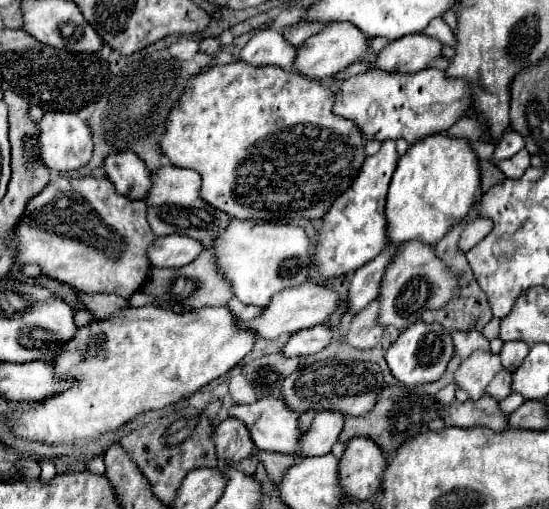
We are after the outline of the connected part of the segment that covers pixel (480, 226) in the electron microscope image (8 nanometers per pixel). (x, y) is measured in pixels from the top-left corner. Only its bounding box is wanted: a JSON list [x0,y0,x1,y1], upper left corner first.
[458,217,492,253]

